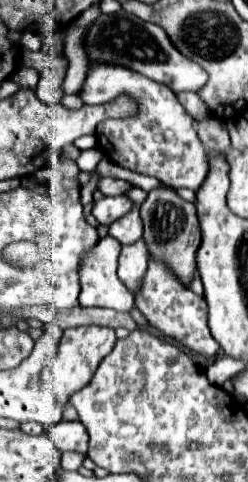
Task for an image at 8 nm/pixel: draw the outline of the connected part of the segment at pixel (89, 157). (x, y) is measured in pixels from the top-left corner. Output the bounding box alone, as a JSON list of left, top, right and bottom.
[75,148,103,172]

